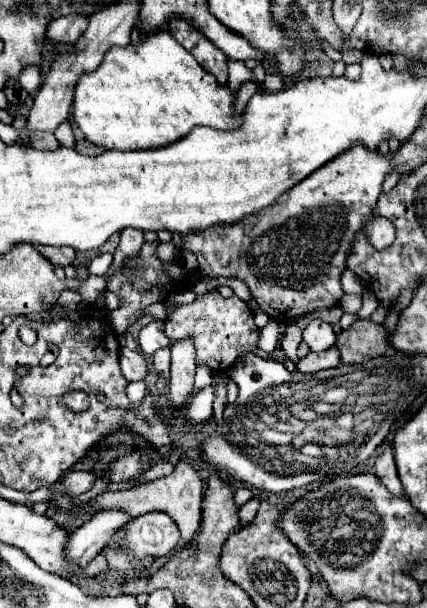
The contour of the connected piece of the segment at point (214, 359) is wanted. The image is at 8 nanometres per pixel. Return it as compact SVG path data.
M217 292L197 296L191 304L183 304L165 320L165 334L169 342L191 340L195 346L195 364L205 364L213 372L231 368L247 352L257 352L261 330L253 322L253 312L237 296L223 298Z

